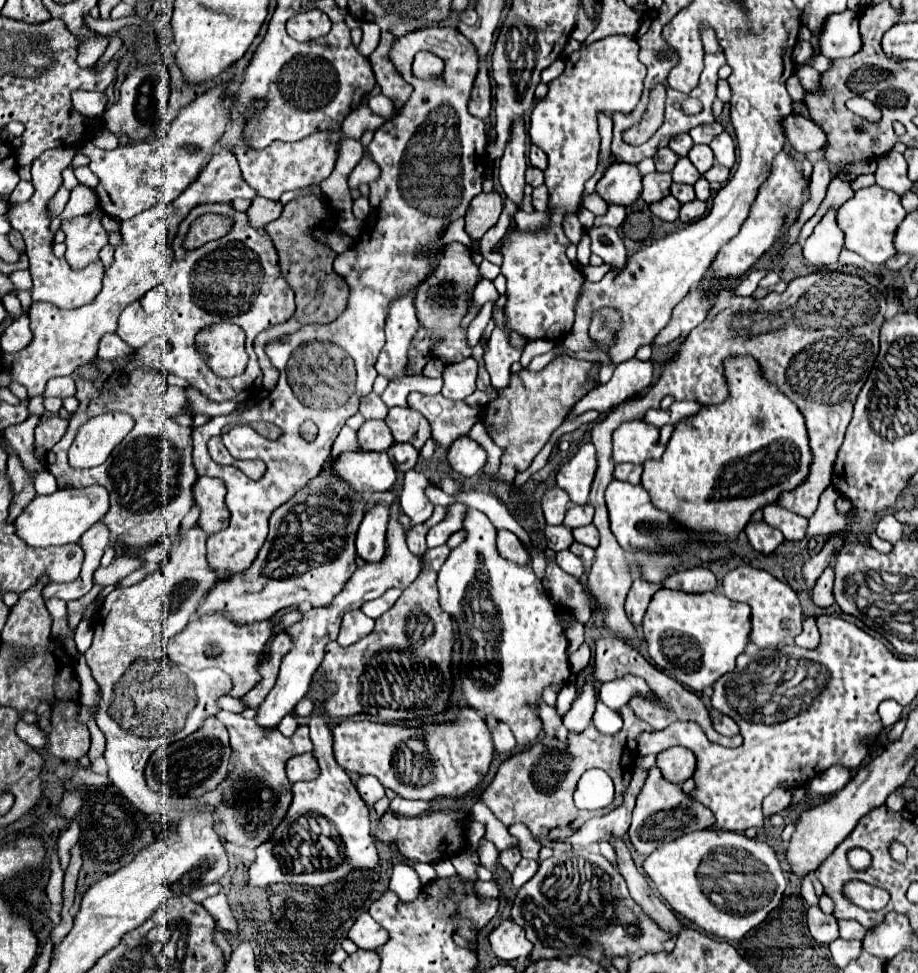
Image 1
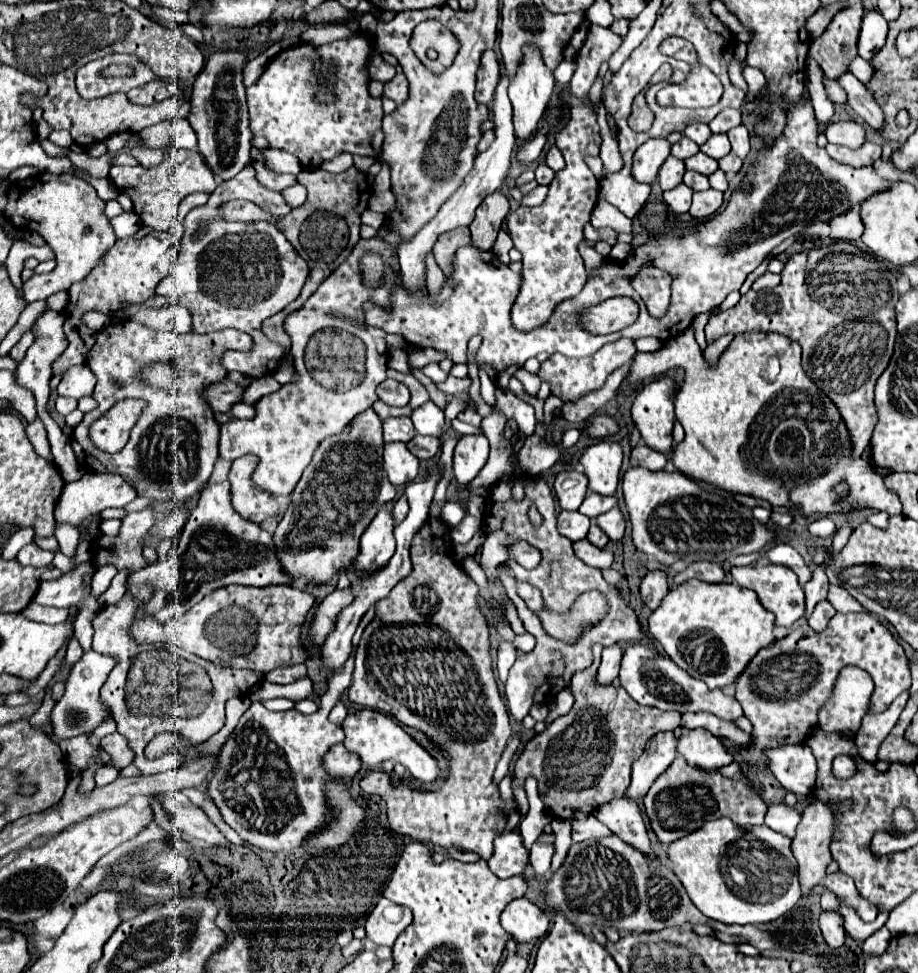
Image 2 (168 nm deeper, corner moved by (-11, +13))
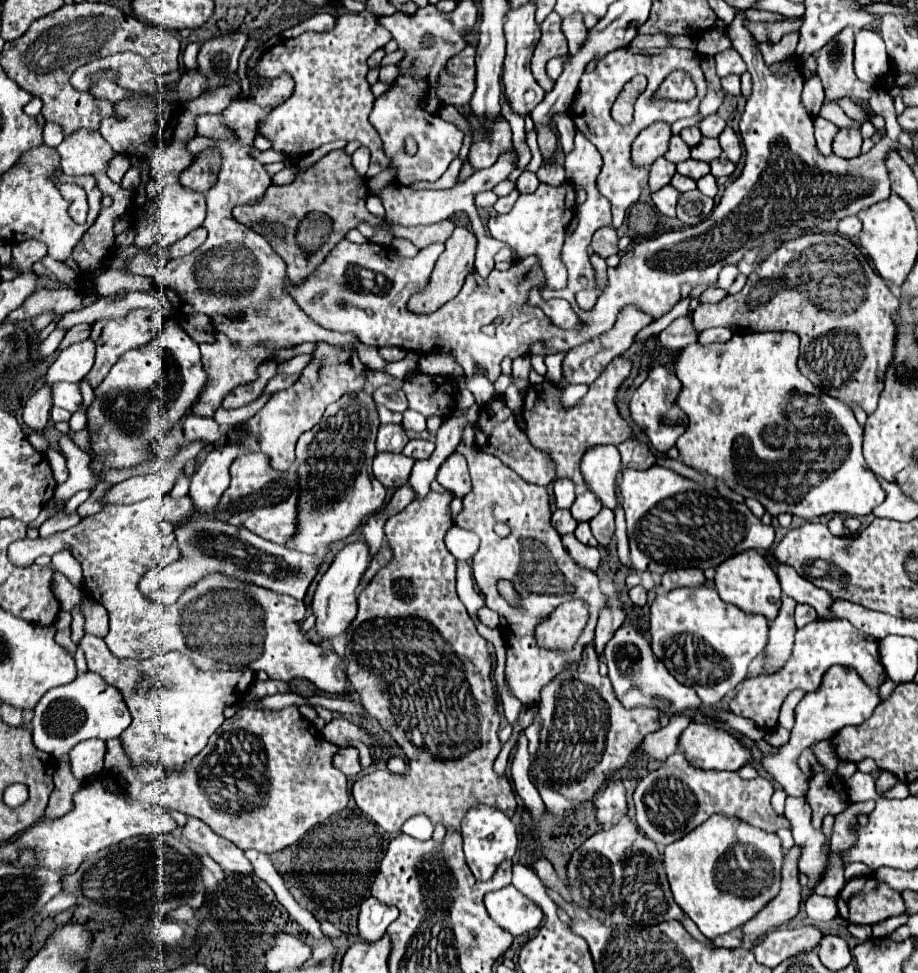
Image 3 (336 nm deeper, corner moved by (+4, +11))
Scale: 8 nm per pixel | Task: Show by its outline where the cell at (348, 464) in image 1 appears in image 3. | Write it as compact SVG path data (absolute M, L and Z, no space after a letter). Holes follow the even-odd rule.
M377 453L373 461L373 473L385 487L401 487L409 481L409 473L415 459L393 453Z

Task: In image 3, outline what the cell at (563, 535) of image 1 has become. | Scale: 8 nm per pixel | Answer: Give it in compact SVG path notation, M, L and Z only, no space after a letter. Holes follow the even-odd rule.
M557 509L553 513L553 519L551 519L553 527L561 533L561 535L567 535L567 533L573 533L575 527L577 527L577 521L573 519L571 511L569 509Z

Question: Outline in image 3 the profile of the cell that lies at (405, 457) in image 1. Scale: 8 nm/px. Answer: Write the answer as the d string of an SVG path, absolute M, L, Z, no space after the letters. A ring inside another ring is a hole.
M411 439L405 449L403 449L403 455L407 457L413 457L413 459L429 459L431 453L435 449L435 443L433 441L423 441L423 439Z

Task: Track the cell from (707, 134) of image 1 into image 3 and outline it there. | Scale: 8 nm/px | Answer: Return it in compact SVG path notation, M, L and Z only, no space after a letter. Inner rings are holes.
M709 115L699 123L699 129L703 137L719 137L721 131L725 129L725 121L719 115Z

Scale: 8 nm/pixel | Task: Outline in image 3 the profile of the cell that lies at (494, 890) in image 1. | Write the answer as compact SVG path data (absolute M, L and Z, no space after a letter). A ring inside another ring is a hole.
M479 803L467 811L467 815L461 821L461 835L463 835L463 851L467 857L467 865L479 881L491 879L497 865L515 855L519 843L513 821L497 807L485 803Z

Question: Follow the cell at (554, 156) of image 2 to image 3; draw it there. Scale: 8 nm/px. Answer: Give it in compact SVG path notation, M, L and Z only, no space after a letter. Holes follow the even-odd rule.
M543 163L535 175L539 177L541 183L549 183L553 187L563 185L567 181L565 179L565 169L561 165L557 165L557 163Z

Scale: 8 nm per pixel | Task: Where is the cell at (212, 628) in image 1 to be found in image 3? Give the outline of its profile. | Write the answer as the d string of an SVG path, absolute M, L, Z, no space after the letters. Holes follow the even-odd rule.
M151 499L131 503L131 505L105 505L97 515L81 519L81 523L75 525L73 529L55 533L53 537L39 537L39 539L25 537L25 539L11 543L9 559L19 567L27 567L39 555L55 555L57 551L67 549L83 567L83 591L87 589L89 597L97 599L109 611L109 633L105 637L105 643L115 657L149 659L149 657L155 657L167 651L179 651L179 653L189 655L201 671L253 669L253 671L265 671L269 679L279 679L279 681L291 681L295 677L303 677L315 683L317 689L325 693L333 693L333 695L353 693L347 681L345 669L343 669L343 657L331 649L313 645L301 633L301 623L305 619L303 601L297 601L289 595L279 595L269 589L249 585L245 581L237 581L237 579L231 579L219 573L207 575L201 581L193 583L189 589L185 589L185 593L173 605L163 605L159 601L145 597L137 589L141 575L157 567L157 563L175 563L181 559L181 549L177 549L177 545L151 547L151 543L145 541L141 533L133 529L133 515L149 515L151 509L157 509ZM221 593L227 593L227 603L221 601Z

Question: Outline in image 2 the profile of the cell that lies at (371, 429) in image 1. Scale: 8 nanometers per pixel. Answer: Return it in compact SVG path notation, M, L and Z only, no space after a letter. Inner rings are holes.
M388 417L382 421L382 427L384 427L386 443L392 443L392 441L408 443L414 437L414 425L410 417Z

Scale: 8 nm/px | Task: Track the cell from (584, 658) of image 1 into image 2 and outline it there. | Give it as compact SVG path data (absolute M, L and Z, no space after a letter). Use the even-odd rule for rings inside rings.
M592 645L594 661L584 671L572 675L570 687L576 695L572 711L554 719L542 733L534 735L512 771L512 787L524 787L528 777L538 781L540 799L546 805L548 815L556 819L574 819L574 813L594 813L600 803L608 799L620 799L630 785L632 763L636 761L644 745L658 731L674 731L680 727L678 711L656 711L656 707L644 707L636 703L624 689L598 687L596 669L600 665L602 645Z

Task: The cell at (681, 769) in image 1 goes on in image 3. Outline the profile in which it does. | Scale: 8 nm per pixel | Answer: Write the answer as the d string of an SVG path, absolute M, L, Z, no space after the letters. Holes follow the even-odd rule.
M691 723L681 739L687 761L699 769L737 771L753 761L751 751L729 731L703 723Z

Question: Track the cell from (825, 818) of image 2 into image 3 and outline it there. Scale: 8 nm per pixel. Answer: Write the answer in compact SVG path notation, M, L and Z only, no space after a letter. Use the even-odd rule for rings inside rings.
M793 847L785 855L783 863L783 881L779 895L765 907L753 921L747 921L741 927L743 939L749 941L749 947L755 947L761 943L761 939L791 921L799 913L801 905L801 885L799 885L799 871L797 871L797 859L799 859L799 847Z

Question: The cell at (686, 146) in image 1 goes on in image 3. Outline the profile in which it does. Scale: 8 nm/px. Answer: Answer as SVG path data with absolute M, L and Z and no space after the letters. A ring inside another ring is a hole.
M695 125L695 127L687 127L687 129L683 129L679 135L683 137L683 141L685 141L689 147L695 147L695 145L701 141L701 137L703 137L697 125Z

